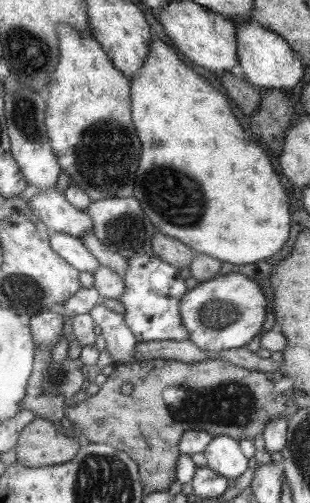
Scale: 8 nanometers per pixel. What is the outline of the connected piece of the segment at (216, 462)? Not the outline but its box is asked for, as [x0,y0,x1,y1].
[202,435,248,480]

